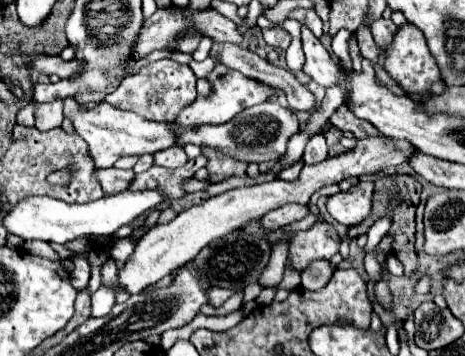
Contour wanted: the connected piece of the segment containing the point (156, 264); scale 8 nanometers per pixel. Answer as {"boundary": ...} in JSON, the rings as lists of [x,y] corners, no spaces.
{"boundary":[[[383,134],[381,136],[367,136],[367,138],[357,140],[357,146],[343,152],[343,154],[329,156],[327,160],[317,162],[317,164],[307,164],[301,170],[301,176],[297,180],[289,182],[289,180],[275,178],[275,180],[259,184],[259,186],[235,188],[235,190],[217,194],[213,198],[207,198],[205,202],[191,206],[189,210],[183,210],[181,214],[177,214],[177,218],[171,220],[169,224],[165,224],[165,226],[157,224],[155,228],[151,228],[139,240],[139,244],[135,248],[135,256],[119,270],[119,282],[123,288],[127,288],[129,294],[139,294],[149,284],[155,284],[163,276],[175,272],[179,266],[193,260],[195,254],[199,254],[199,250],[205,248],[215,238],[221,238],[221,236],[235,232],[235,230],[241,230],[247,222],[263,218],[269,210],[285,206],[285,204],[293,204],[293,202],[309,204],[309,198],[325,186],[339,184],[345,178],[375,174],[375,172],[385,170],[389,166],[399,166],[399,164],[407,162],[415,152],[417,152],[415,146],[411,146],[411,142],[407,142],[407,140],[389,138]]]}

